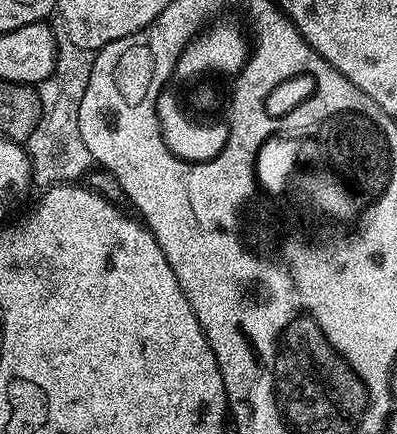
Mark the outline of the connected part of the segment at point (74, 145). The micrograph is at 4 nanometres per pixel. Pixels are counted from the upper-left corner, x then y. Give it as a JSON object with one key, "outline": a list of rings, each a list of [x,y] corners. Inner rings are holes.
{"outline":[[[47,77],[37,87],[41,102],[39,125],[35,125],[33,139],[37,143],[37,155],[32,156],[33,178],[41,189],[73,185],[94,166],[83,137],[79,137],[79,104],[83,102],[83,93],[87,93],[88,78]]]}

